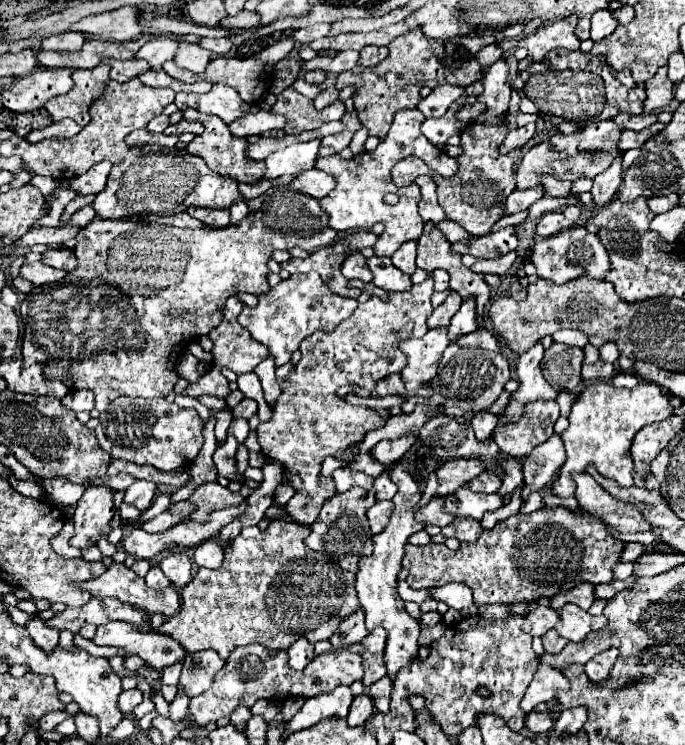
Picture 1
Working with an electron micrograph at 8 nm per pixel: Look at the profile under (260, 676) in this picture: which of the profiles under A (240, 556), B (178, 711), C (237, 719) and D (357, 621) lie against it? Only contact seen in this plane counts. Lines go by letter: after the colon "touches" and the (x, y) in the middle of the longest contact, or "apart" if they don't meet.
A: touches (253, 643)
B: touches (188, 706)
C: touches (237, 707)
D: touches (339, 648)

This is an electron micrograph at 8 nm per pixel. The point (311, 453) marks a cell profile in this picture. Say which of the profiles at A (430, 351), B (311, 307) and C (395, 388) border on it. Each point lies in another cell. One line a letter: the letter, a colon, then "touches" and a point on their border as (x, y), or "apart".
A: touches (404, 352)
B: touches (327, 330)
C: touches (383, 377)

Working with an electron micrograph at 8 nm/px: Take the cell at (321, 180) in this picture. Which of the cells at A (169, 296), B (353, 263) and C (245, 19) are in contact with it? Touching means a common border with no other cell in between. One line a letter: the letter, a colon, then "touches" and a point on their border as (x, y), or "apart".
A: touches (306, 194)
B: apart
C: apart

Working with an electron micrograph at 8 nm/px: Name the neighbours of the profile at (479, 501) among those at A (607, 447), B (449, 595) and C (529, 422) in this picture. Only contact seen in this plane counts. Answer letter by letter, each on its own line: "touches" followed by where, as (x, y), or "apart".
A: apart
B: apart
C: apart

